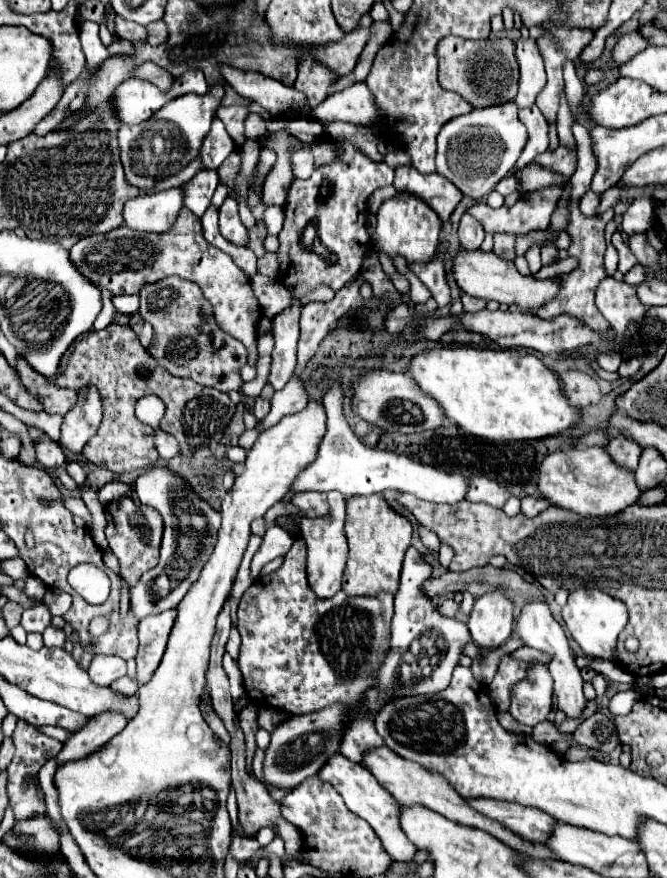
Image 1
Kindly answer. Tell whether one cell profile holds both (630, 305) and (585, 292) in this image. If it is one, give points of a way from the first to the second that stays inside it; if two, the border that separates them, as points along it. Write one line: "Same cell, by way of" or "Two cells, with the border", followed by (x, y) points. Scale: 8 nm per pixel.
Two cells, with the border (606, 276), (598, 284), (595, 303), (600, 314), (603, 315), (610, 326)

